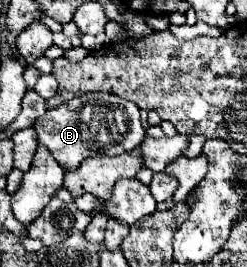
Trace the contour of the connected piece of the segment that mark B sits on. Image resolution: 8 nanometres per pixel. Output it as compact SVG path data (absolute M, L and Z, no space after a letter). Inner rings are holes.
M87 93L77 99L47 109L43 117L35 121L39 143L45 145L51 155L67 169L79 169L81 161L93 155L119 155L131 151L145 139L145 129L139 119L139 107L115 93Z

